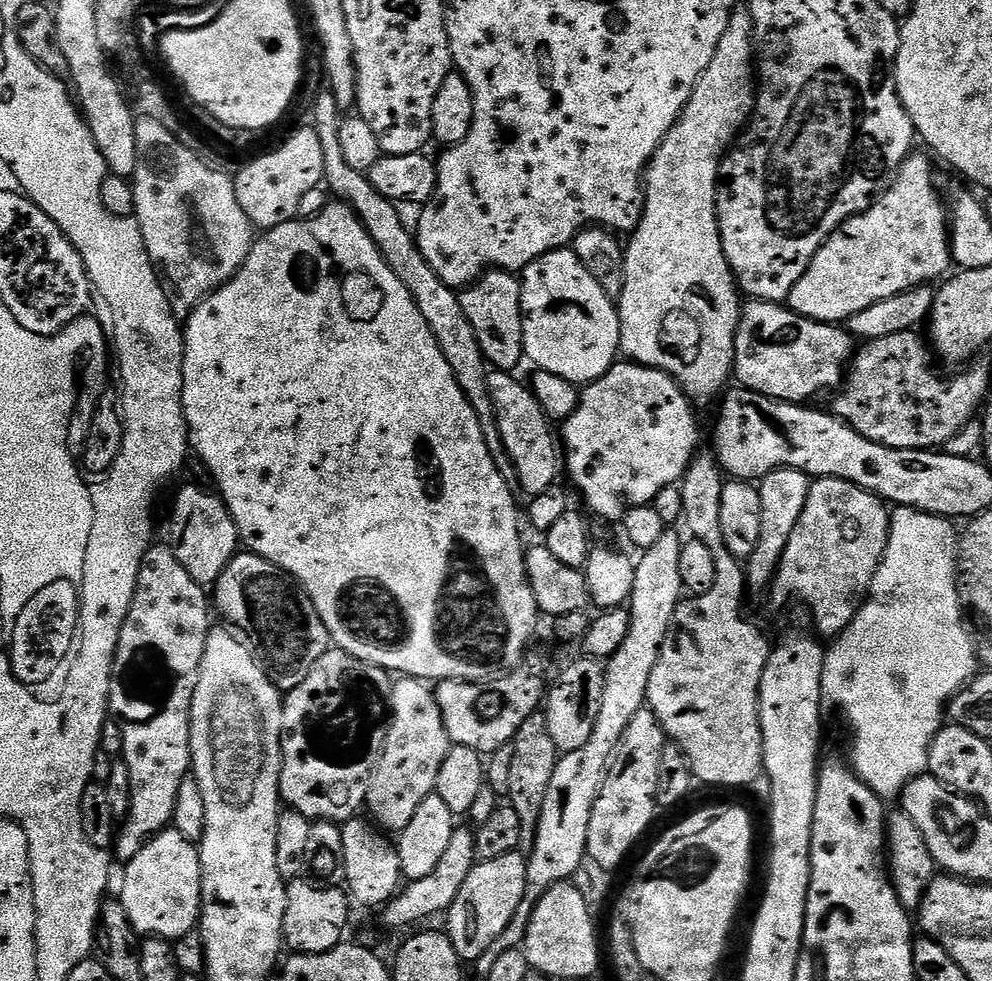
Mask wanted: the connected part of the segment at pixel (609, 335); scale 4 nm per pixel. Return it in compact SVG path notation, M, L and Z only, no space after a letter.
M571 247L548 252L529 264L522 273L520 289L524 355L536 363L539 371L558 374L558 378L583 386L602 378L617 363L620 352L617 305L590 278L590 270Z

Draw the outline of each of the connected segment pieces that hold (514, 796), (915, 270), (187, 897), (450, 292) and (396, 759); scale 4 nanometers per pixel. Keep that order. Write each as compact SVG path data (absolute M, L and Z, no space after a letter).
M537 710L519 727L512 745L514 757L510 766L506 798L511 808L517 811L518 818L521 819L522 833L517 851L526 858L533 852L536 830L541 820L542 805L546 800L546 792L549 790L558 759L553 739L550 738L549 726L541 711Z
M909 154L902 162L892 185L865 212L852 216L840 228L835 228L828 241L816 251L806 274L790 290L786 304L793 312L823 324L839 325L858 310L866 310L886 298L908 292L911 288L931 285L948 267L953 267L950 243L950 216L946 204L940 201L932 164L924 156Z
M165 830L157 834L153 840L148 841L148 845L142 850L138 850L138 854L132 860L127 861L123 865L124 868L124 885L120 888L118 899L122 907L126 910L126 914L132 923L133 932L139 934L141 937L147 938L150 936L160 936L163 940L175 941L180 936L193 931L197 927L200 919L200 849L195 843L186 838L182 838L182 834L178 834L175 830Z
M327 90L321 92L321 102L332 111L318 113L314 121L318 142L322 142L323 187L339 203L347 204L351 208L366 234L374 242L374 246L382 254L386 266L394 270L394 278L398 278L398 282L406 286L410 298L414 298L422 318L426 318L426 326L430 326L430 334L434 334L438 342L438 350L442 350L442 358L450 362L450 370L454 370L454 378L462 394L466 394L474 414L478 414L478 426L482 426L482 438L486 438L486 450L490 450L490 458L494 458L494 466L498 466L498 474L502 474L504 481L513 490L519 489L518 470L514 470L514 462L502 442L496 422L494 402L488 396L486 361L477 339L474 338L474 326L470 326L470 321L462 310L462 302L457 289L446 286L446 282L442 282L442 278L438 278L438 274L430 270L430 262L422 258L422 250L418 250L415 235L410 231L409 225L408 228L404 225L404 220L400 217L401 209L391 200L382 198L382 194L378 194L374 186L370 186L365 173L353 170L346 163L346 158L343 157L342 150L338 147L338 126L342 119L341 113L332 110L336 108L334 94Z
M397 679L392 685L388 707L388 733L368 779L364 808L369 812L367 815L373 825L379 826L385 833L399 834L410 826L414 810L418 810L418 806L422 806L422 802L435 793L438 770L442 770L442 762L454 745L446 734L435 693L425 681Z

